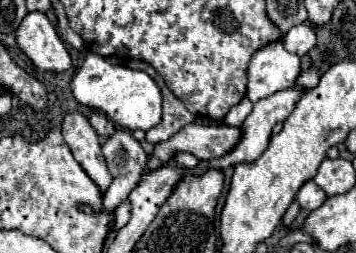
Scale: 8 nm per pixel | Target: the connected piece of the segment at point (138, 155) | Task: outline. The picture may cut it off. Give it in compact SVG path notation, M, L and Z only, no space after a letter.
M116 129L114 135L102 143L102 155L112 175L112 183L104 193L104 207L114 211L122 201L128 199L134 183L138 183L138 175L144 173L148 157L126 129Z

